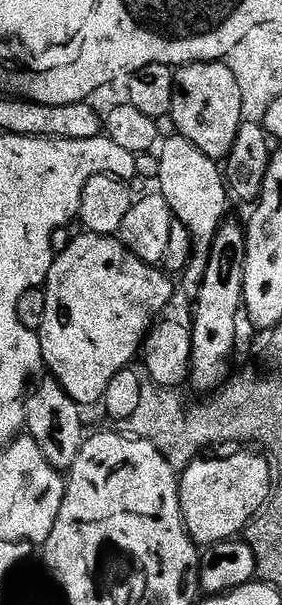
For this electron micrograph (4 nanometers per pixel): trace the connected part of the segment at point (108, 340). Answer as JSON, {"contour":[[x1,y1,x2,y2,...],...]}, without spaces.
{"contour":[[87,232,81,233,81,238,76,238,64,251,57,253,52,260,52,267,48,269,48,278,43,284,43,291,45,294,45,315,42,316,42,322,38,331,40,335,40,347,42,348,42,356,44,357,43,365,48,366,47,373,55,378,56,383,69,394,75,402,79,402,81,407,88,408,101,401,104,393,107,390,107,385,110,380,123,370,129,369,133,365,132,361,137,361,138,355,141,353,144,339,147,338,149,327,136,326,136,322,143,320,147,314,156,314,168,301,172,298,172,282,167,273,163,269,157,268,155,265,138,260,138,256,134,256,127,248,124,247,123,242,119,237,109,236,106,234,89,234]]}

